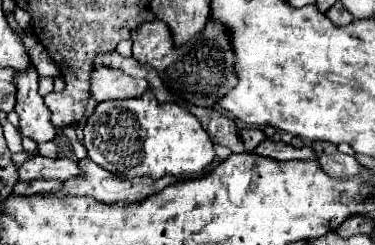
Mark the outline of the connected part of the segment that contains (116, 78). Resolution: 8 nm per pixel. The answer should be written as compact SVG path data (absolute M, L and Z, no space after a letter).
M116 50L108 52L108 54L98 54L98 58L94 60L94 70L92 70L92 78L90 78L90 96L96 102L104 102L104 100L122 100L122 98L136 98L142 92L150 90L156 94L156 98L160 102L178 102L178 98L174 98L166 86L162 84L160 76L156 74L156 70L152 70L152 66L142 66L140 62L136 62L134 58L124 58L120 56Z

